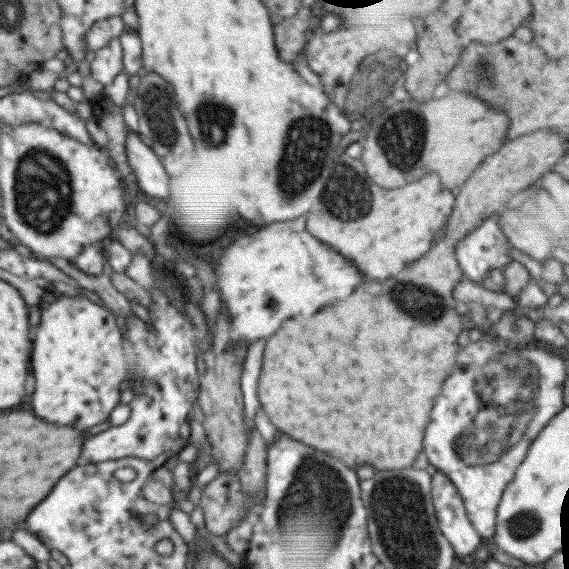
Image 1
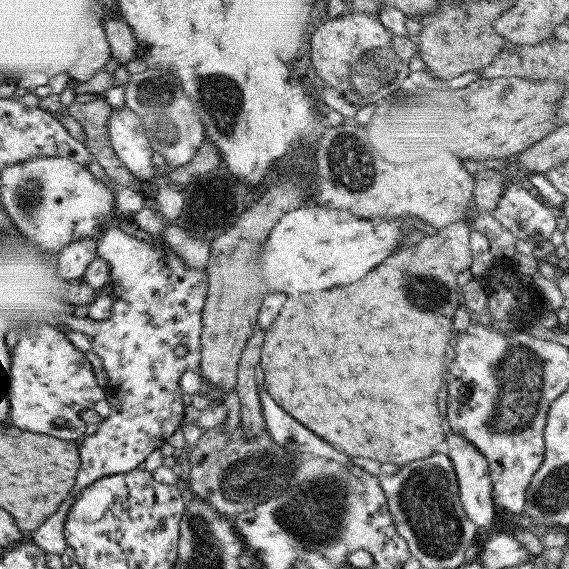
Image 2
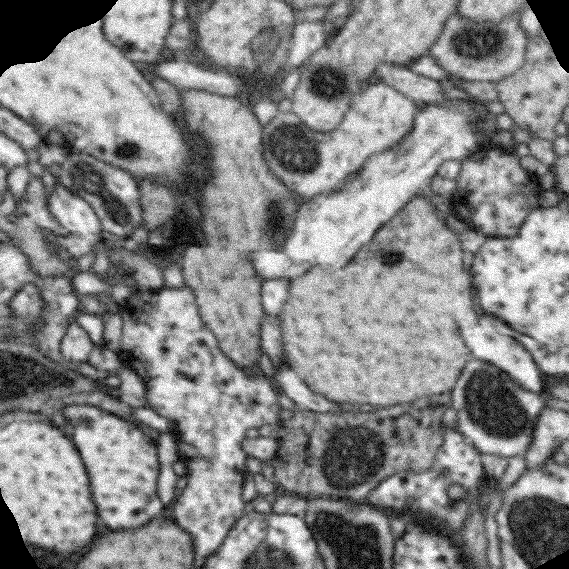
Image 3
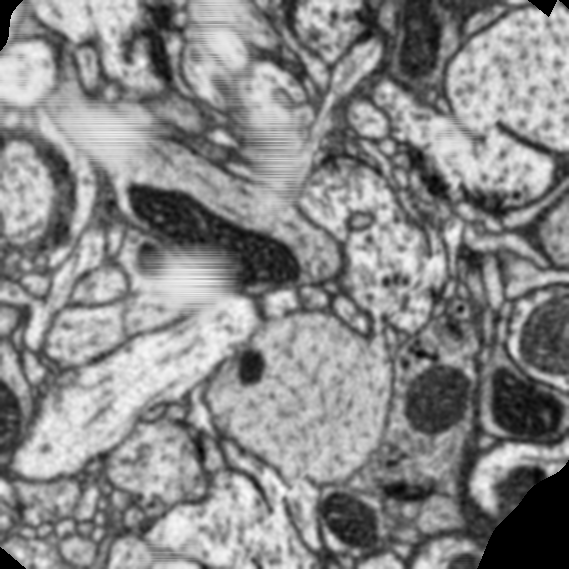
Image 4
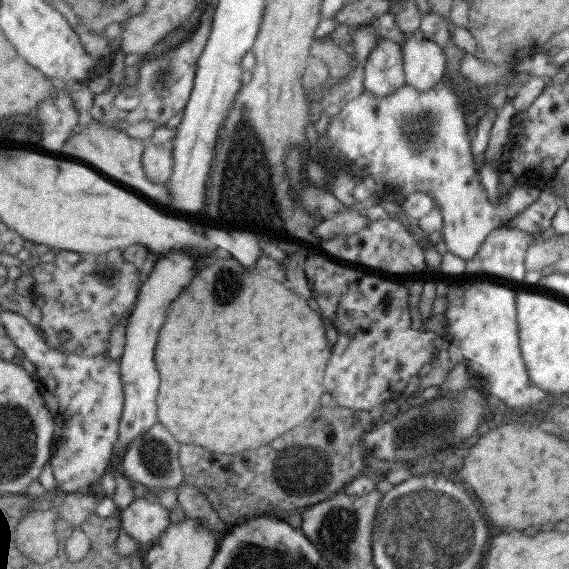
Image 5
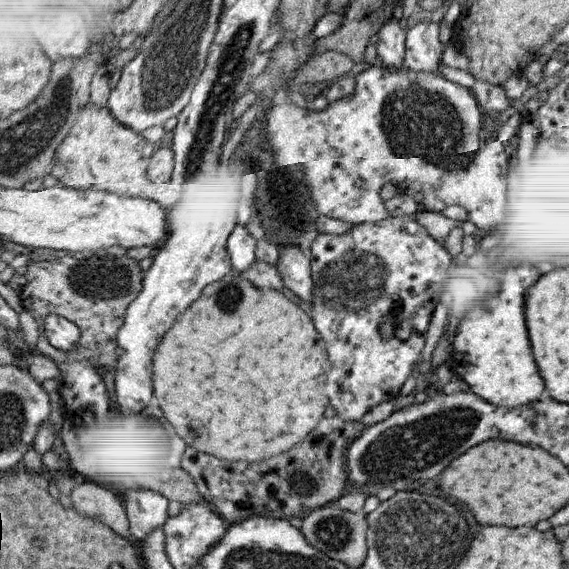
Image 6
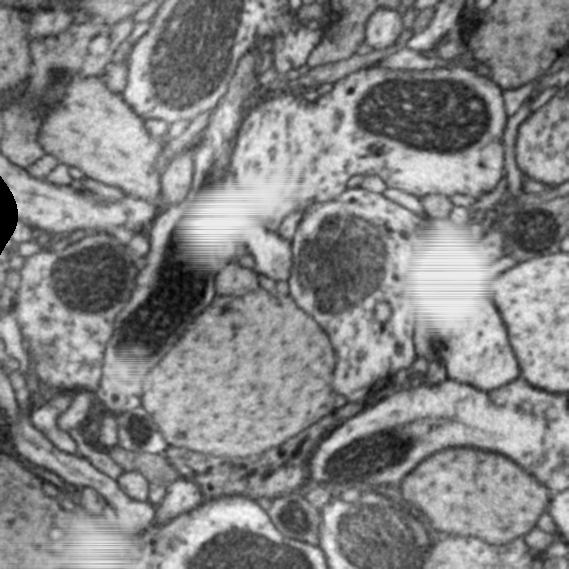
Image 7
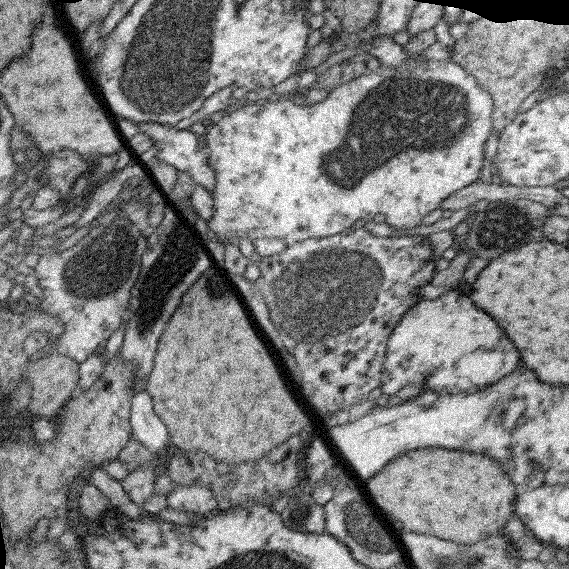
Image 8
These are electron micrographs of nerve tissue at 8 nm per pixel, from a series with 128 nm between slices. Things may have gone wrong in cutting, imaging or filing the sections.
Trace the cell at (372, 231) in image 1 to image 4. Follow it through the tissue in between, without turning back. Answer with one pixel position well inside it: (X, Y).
(82, 333)

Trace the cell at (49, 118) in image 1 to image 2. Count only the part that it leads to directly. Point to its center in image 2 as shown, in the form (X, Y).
(7, 131)

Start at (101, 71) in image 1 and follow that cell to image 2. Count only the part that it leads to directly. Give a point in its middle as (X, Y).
(92, 60)

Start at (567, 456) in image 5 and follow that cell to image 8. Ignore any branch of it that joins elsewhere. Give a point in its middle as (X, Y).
(456, 497)

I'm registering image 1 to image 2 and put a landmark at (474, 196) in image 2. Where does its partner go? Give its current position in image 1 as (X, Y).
(462, 208)

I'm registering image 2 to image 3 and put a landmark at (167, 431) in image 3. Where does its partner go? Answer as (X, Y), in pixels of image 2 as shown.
(111, 370)

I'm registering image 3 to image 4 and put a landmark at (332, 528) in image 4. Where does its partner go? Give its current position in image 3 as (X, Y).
(502, 374)

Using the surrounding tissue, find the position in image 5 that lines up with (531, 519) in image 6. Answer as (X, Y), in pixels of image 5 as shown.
(537, 521)

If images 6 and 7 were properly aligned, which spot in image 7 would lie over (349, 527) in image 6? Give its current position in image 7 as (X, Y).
(323, 517)

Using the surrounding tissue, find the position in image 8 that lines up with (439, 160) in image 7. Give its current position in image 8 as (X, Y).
(433, 177)

